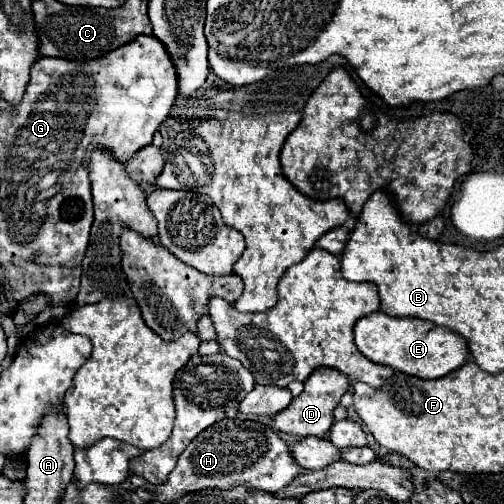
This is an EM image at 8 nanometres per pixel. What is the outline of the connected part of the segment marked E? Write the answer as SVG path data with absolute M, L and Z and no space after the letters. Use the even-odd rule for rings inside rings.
M372 312L354 324L354 338L358 350L372 362L388 364L400 372L426 380L446 376L460 368L468 358L464 338L444 326L436 326L420 318L392 318L384 312Z

